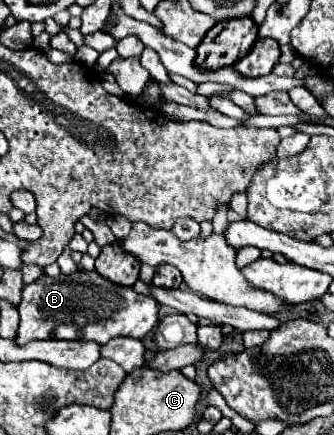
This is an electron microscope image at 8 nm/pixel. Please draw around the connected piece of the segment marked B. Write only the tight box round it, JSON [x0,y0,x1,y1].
[17,272,159,344]

